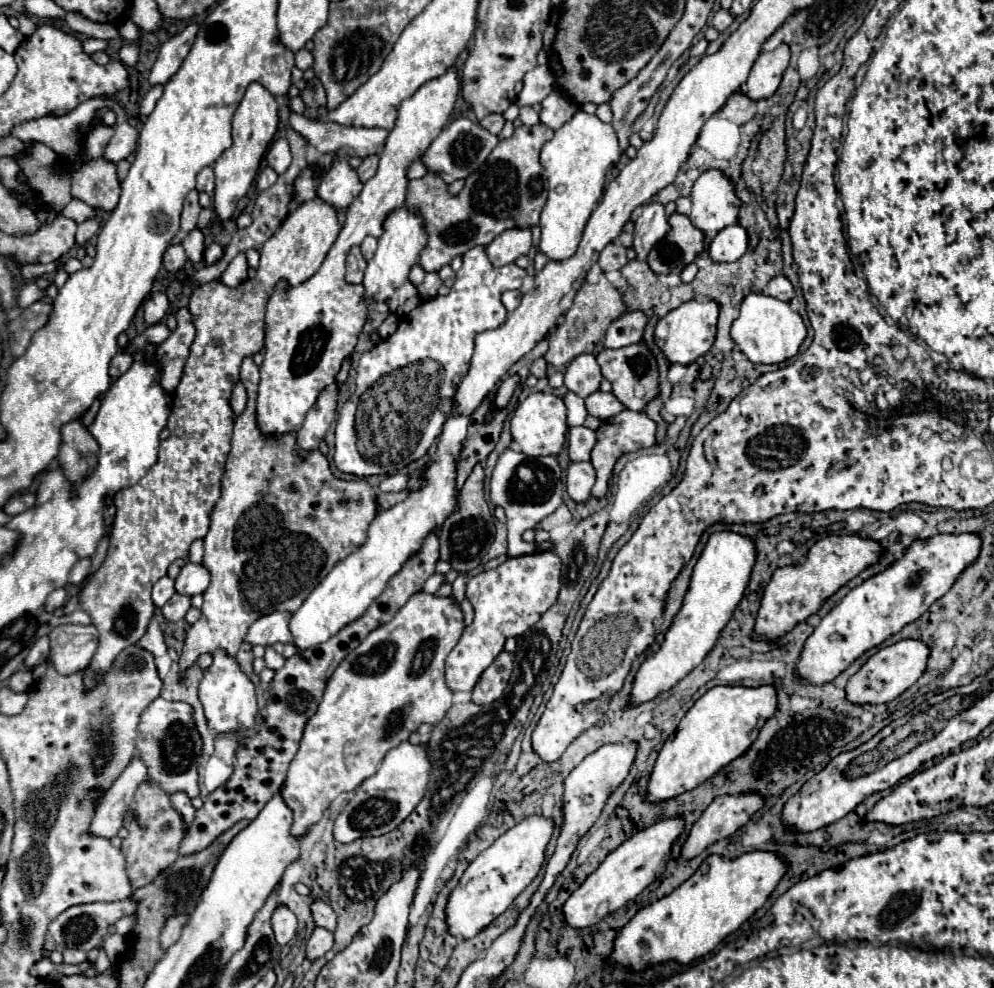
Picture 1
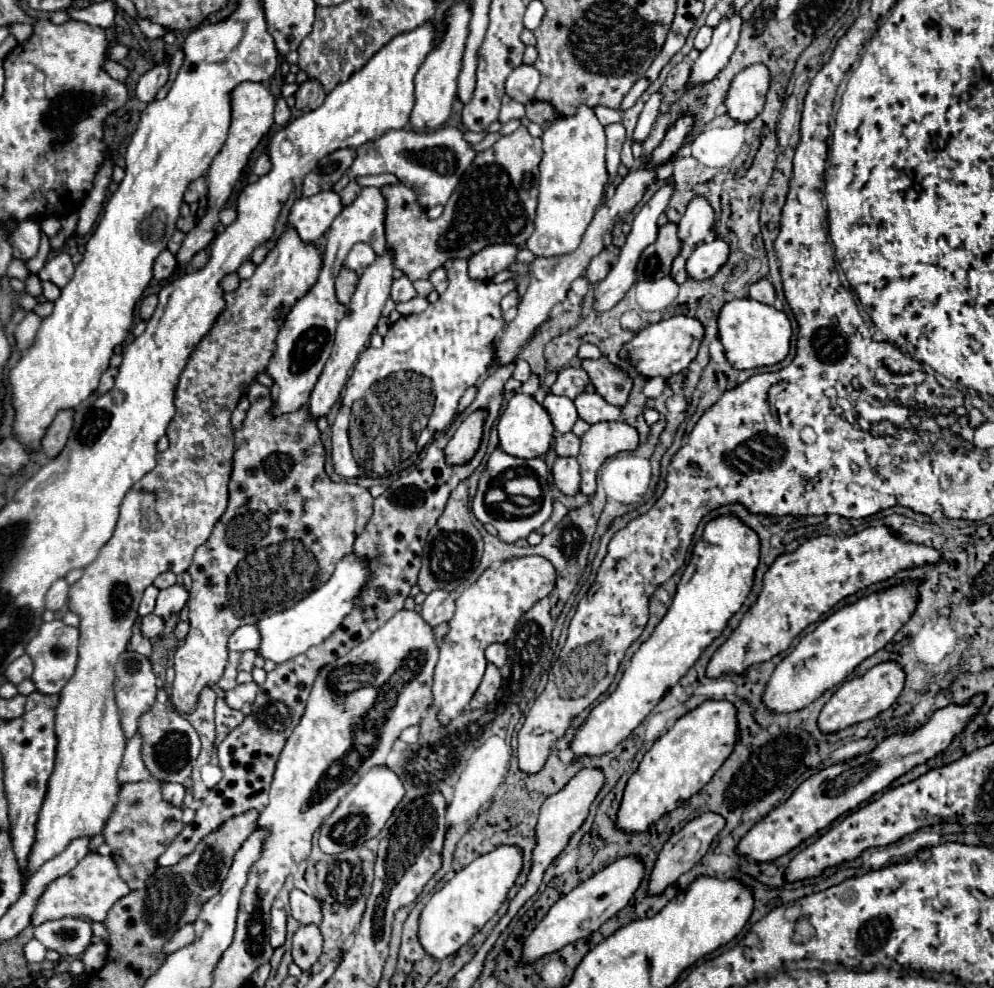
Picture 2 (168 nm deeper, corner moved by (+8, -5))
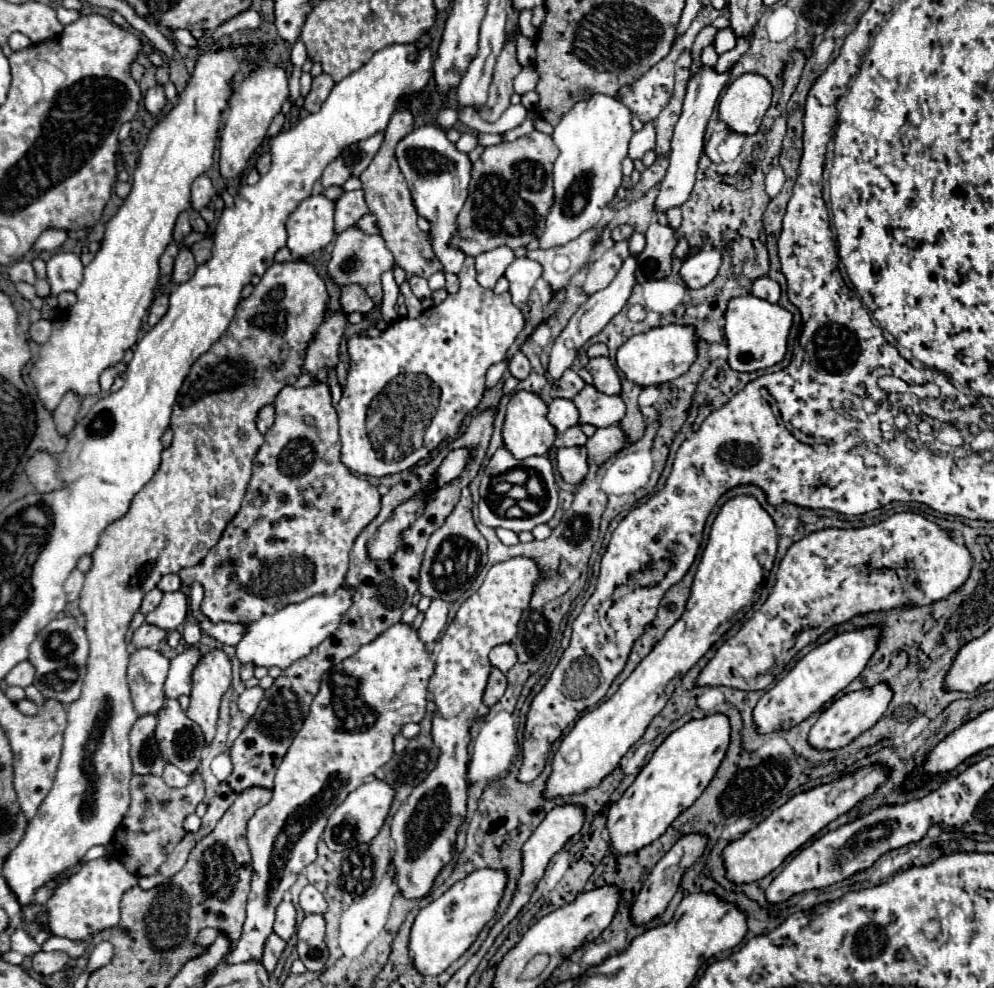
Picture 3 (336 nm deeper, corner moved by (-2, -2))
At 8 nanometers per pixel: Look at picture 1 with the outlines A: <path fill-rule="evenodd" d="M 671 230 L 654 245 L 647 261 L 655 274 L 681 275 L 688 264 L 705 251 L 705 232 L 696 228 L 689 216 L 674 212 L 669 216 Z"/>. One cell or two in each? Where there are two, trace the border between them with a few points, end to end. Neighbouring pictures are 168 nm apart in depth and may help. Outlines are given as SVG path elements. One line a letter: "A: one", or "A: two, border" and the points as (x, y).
A: one

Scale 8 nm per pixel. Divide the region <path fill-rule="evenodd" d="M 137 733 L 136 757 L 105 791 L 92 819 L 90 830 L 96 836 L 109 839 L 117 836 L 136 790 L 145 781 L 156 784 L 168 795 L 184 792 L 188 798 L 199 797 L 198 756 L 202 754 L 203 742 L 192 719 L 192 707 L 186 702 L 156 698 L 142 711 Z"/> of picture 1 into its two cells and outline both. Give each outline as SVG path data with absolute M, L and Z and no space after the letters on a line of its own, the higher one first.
M156 698L142 711L137 733L136 757L147 766L146 781L168 795L184 792L188 798L199 797L198 756L203 742L192 719L192 707L186 702Z
M132 758L128 767L105 791L98 804L90 830L96 836L109 838L117 836L124 826L125 814L134 799L136 790L146 781L147 766L140 758Z

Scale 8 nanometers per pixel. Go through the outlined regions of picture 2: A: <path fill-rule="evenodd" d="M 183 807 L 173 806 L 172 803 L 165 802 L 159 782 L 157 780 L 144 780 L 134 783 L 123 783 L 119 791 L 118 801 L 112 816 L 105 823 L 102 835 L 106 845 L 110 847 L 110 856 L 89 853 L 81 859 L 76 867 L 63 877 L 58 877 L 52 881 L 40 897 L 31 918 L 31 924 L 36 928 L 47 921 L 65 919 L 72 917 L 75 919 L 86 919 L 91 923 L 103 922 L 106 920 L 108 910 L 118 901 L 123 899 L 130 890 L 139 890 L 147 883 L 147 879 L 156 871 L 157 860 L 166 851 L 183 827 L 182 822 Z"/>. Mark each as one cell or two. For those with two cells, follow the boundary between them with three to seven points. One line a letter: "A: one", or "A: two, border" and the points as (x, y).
A: two, border (110, 855), (115, 862), (119, 876), (131, 889)

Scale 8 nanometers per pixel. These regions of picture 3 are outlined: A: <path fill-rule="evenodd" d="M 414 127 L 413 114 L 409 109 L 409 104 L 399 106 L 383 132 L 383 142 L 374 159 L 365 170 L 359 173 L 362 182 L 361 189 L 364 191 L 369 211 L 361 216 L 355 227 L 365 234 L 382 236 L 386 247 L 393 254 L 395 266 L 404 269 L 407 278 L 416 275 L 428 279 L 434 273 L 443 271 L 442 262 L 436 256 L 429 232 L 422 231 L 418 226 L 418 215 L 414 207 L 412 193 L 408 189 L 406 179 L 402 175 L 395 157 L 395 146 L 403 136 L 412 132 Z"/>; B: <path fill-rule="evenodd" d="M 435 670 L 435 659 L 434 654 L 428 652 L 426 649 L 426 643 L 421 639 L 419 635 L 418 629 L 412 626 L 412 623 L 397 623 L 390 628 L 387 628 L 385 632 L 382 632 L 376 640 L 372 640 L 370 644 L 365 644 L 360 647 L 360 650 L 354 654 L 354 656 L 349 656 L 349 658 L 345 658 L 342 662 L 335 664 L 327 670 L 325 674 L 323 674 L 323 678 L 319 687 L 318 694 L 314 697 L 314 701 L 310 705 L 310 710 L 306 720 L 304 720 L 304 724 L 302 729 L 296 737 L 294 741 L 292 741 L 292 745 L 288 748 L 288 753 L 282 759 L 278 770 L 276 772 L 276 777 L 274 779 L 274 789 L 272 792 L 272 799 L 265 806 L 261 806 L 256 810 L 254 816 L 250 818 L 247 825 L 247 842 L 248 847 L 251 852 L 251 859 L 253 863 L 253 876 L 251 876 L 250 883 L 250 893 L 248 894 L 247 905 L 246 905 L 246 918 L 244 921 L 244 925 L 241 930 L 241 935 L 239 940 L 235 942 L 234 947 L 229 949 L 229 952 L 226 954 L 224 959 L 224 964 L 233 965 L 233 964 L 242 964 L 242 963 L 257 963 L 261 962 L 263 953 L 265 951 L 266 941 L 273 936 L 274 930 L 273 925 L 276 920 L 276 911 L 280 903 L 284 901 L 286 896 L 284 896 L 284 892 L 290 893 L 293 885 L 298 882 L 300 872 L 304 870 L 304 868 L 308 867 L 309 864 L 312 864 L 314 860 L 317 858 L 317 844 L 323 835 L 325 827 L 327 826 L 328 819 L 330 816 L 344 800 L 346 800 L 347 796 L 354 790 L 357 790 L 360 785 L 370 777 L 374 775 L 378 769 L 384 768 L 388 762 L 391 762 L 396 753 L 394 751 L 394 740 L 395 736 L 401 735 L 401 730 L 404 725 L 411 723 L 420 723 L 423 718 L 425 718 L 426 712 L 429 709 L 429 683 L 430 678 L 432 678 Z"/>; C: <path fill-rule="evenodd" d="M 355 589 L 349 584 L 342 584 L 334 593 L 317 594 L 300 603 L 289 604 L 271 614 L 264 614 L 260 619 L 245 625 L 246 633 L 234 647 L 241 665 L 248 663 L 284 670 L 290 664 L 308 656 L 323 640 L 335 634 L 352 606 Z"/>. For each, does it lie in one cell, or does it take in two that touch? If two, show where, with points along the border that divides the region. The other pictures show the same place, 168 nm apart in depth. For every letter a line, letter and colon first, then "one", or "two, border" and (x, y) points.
A: two, border (369, 210), (376, 218), (379, 234)
B: one
C: one

